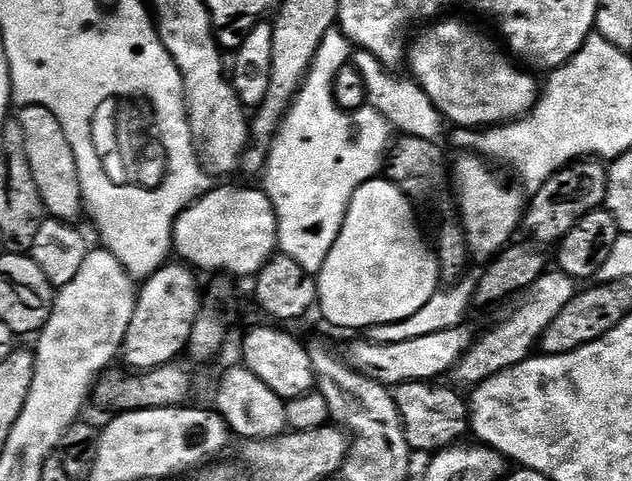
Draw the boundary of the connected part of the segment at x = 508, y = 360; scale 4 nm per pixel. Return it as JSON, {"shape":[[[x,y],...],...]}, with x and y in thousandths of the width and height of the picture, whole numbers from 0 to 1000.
{"shape":[[[867,561],[866,570],[858,572],[847,586],[843,603],[832,615],[835,622],[829,630],[818,632],[810,642],[809,655],[799,657],[791,672],[780,674],[766,696],[763,690],[755,709],[745,715],[744,726],[733,736],[720,763],[717,786],[722,792],[718,790],[718,794],[756,800],[774,784],[842,744],[843,732],[854,719],[862,684],[869,684],[869,676],[875,676],[875,667],[894,642],[894,634],[900,634],[900,626],[907,626],[911,609],[911,582],[900,578],[892,563]]]}

